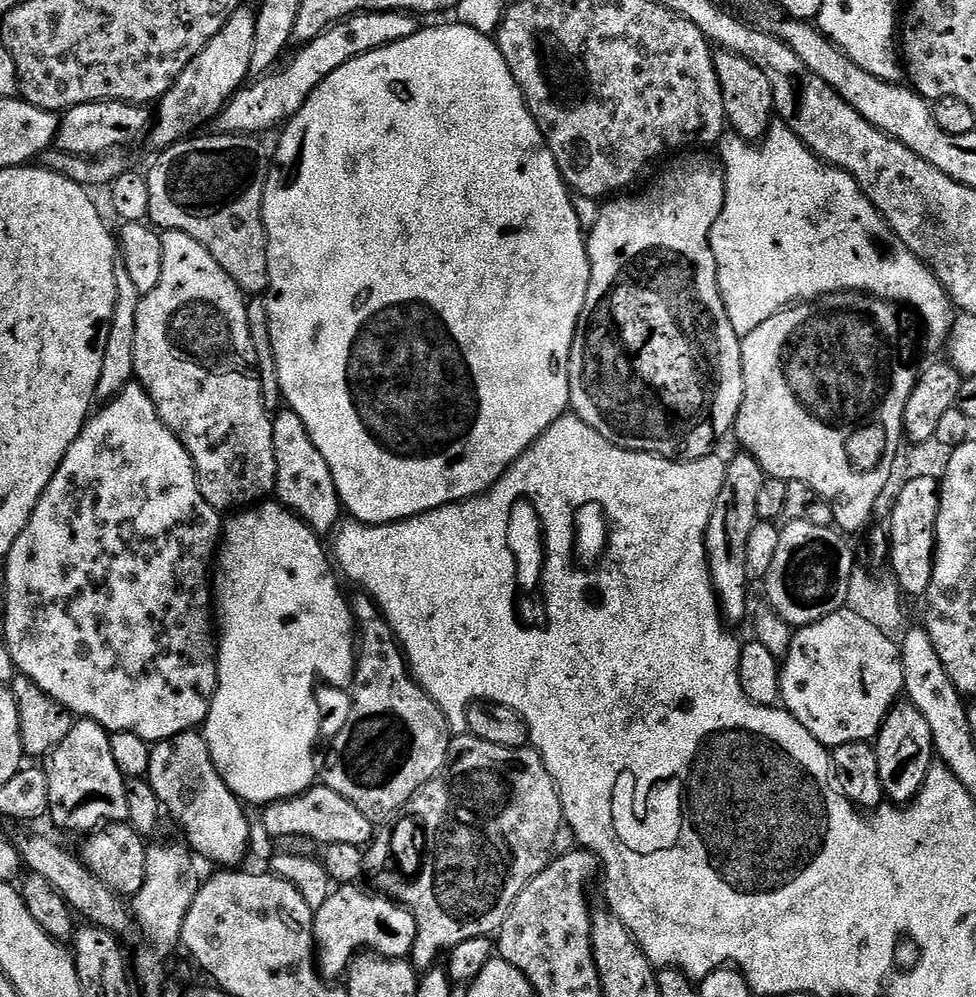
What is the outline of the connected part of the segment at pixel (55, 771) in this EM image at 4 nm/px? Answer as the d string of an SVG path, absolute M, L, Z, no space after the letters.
M77 719L70 734L48 753L42 767L48 787L48 816L58 827L87 834L103 825L128 820L126 778L118 770L110 751L110 733L98 722Z

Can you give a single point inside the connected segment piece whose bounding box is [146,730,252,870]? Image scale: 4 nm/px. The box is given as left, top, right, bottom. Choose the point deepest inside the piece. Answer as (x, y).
(182, 773)

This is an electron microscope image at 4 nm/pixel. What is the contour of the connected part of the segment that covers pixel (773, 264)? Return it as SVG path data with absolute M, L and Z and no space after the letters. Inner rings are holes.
M783 122L773 123L763 140L749 142L735 134L725 134L720 137L718 156L724 166L724 181L726 182L726 198L722 214L714 222L710 230L710 246L716 259L716 273L718 274L718 286L722 294L722 302L726 306L726 314L730 318L730 326L734 326L734 334L745 336L750 330L758 330L766 318L774 318L774 314L783 312L785 308L795 305L797 302L815 302L823 297L831 296L838 292L858 292L869 296L877 296L880 300L890 300L897 306L909 304L918 315L924 319L924 328L928 331L928 344L932 348L943 349L948 342L948 336L952 333L952 324L957 318L952 299L948 291L940 284L935 272L924 261L919 260L913 252L903 246L896 246L893 252L883 252L876 239L886 232L883 216L869 200L864 197L864 191L858 186L858 182L848 172L836 168L833 164L826 164L819 160L814 153L791 132L787 124Z

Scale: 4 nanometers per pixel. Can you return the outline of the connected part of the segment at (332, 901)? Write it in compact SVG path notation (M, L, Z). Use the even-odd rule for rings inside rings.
M345 884L332 890L326 902L314 912L312 929L316 939L316 966L325 980L339 981L347 973L349 964L365 950L391 960L411 957L418 934L414 914L400 901L373 892L363 892L356 884Z

